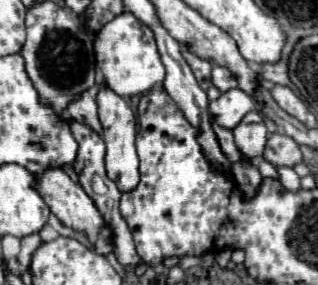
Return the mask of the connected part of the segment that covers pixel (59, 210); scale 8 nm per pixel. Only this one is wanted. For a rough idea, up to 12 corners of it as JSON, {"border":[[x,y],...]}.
{"border":[[44,170],[40,196],[52,214],[84,232],[98,254],[112,230],[86,192],[62,170]]}

